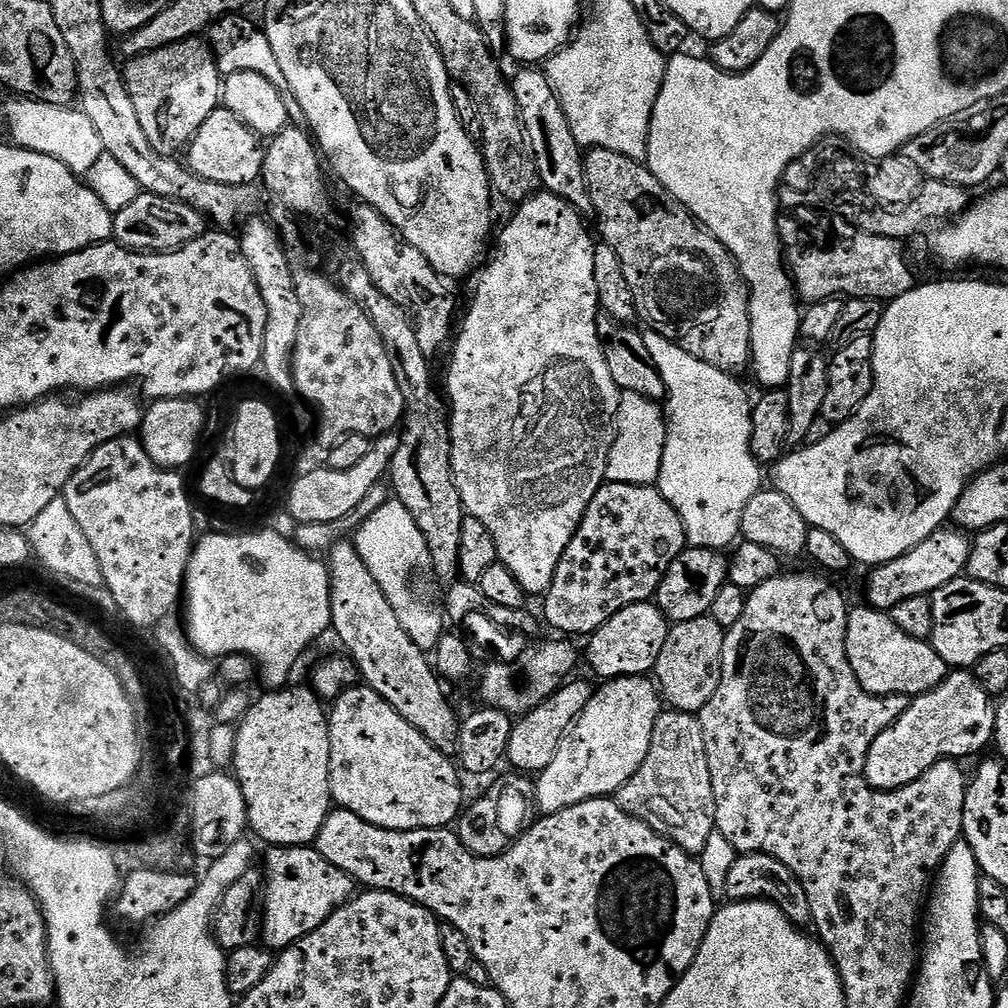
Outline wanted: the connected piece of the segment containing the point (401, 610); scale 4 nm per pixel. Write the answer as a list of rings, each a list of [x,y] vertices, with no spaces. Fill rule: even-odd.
[[[389,498],[356,529],[354,545],[367,569],[381,586],[382,594],[390,602],[390,606],[402,622],[403,629],[423,652],[435,653],[439,640],[446,633],[446,616],[439,607],[436,609],[434,605],[427,604],[412,585],[416,580],[416,571],[429,563],[429,556],[426,538],[422,538],[422,530],[418,530],[418,522],[414,522],[410,510],[406,510],[406,506],[402,506],[400,500]]]

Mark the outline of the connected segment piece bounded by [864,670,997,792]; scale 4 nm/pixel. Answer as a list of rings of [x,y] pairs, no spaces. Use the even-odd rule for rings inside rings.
[[[952,670],[936,689],[922,693],[909,703],[907,710],[878,738],[874,738],[874,746],[870,746],[870,754],[866,754],[864,777],[868,785],[879,792],[893,792],[899,788],[910,786],[922,774],[930,770],[940,760],[959,761],[960,756],[972,756],[984,747],[993,743],[996,735],[997,705],[993,697],[977,682],[975,675],[968,670]]]

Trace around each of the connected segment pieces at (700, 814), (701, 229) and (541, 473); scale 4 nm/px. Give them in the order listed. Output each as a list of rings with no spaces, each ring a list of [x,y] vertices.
[[[675,710],[661,711],[654,726],[654,738],[650,738],[650,750],[646,762],[615,793],[614,799],[626,814],[646,822],[658,835],[665,836],[682,850],[699,854],[706,846],[706,838],[716,831],[716,807],[714,806],[714,786],[710,782],[710,762],[706,758],[706,738],[702,738],[699,715]]]
[[[589,148],[584,158],[584,169],[586,170],[586,186],[592,199],[591,211],[596,212],[596,220],[600,223],[600,232],[603,243],[609,244],[618,254],[618,262],[622,262],[622,274],[626,274],[626,282],[630,282],[630,290],[634,294],[636,310],[641,321],[645,320],[650,324],[651,331],[660,336],[665,336],[670,343],[676,343],[682,350],[692,354],[695,358],[700,358],[708,362],[718,370],[731,374],[738,372],[748,372],[752,363],[752,315],[748,309],[750,299],[750,289],[744,283],[744,278],[740,274],[740,267],[736,264],[736,259],[718,242],[718,238],[712,235],[703,224],[698,223],[683,206],[676,203],[669,192],[654,178],[654,174],[641,161],[626,158],[620,152],[606,150],[605,148]]]
[[[545,191],[524,201],[513,212],[516,213],[513,214],[512,221],[500,232],[496,257],[487,261],[488,269],[480,276],[480,285],[477,286],[476,297],[464,316],[464,325],[461,328],[459,325],[455,333],[454,343],[450,348],[452,365],[448,368],[446,396],[450,401],[452,473],[458,486],[458,494],[464,503],[465,513],[478,518],[478,522],[482,522],[482,526],[490,530],[490,538],[494,538],[496,543],[497,561],[505,564],[510,574],[514,574],[518,586],[522,586],[525,594],[540,598],[548,591],[550,582],[554,582],[554,570],[558,570],[558,562],[562,562],[562,554],[566,554],[566,546],[570,546],[570,538],[574,538],[594,494],[598,494],[598,490],[606,483],[608,451],[612,449],[616,437],[616,415],[620,409],[622,390],[610,374],[610,366],[604,357],[604,346],[600,343],[598,317],[602,309],[598,286],[594,282],[596,244],[580,217],[583,215],[568,201]]]

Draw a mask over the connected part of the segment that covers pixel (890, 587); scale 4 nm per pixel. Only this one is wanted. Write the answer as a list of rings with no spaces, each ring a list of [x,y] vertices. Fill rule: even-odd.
[[[945,526],[940,531],[930,534],[926,542],[914,546],[902,558],[894,558],[885,564],[875,565],[868,576],[867,603],[875,609],[890,610],[898,606],[898,602],[906,602],[906,598],[915,596],[931,597],[946,582],[961,579],[967,569],[972,540],[963,531],[952,526]]]

